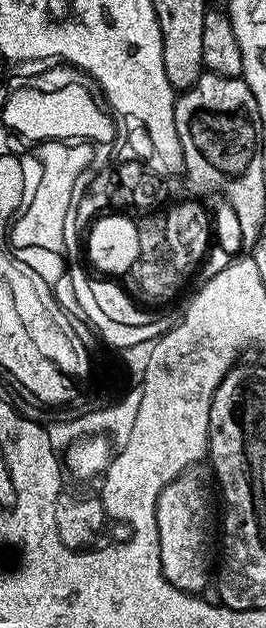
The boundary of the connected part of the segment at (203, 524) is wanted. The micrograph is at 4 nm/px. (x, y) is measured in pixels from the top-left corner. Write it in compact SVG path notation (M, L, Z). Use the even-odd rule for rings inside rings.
M191 467L168 483L164 491L160 491L156 503L160 567L172 587L195 595L201 594L212 581L212 570L216 565L216 505L210 502L210 485L205 475L198 471Z

